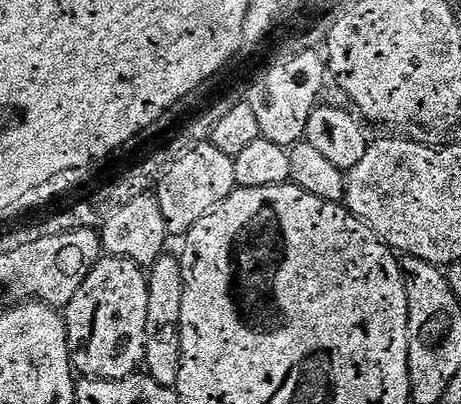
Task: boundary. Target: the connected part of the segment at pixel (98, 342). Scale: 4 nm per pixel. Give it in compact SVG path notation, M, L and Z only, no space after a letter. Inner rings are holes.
M117 256L101 257L77 293L64 306L68 348L72 352L72 365L75 371L82 371L85 377L91 379L121 380L135 375L141 369L145 363L146 352L148 290L147 275L141 265Z

